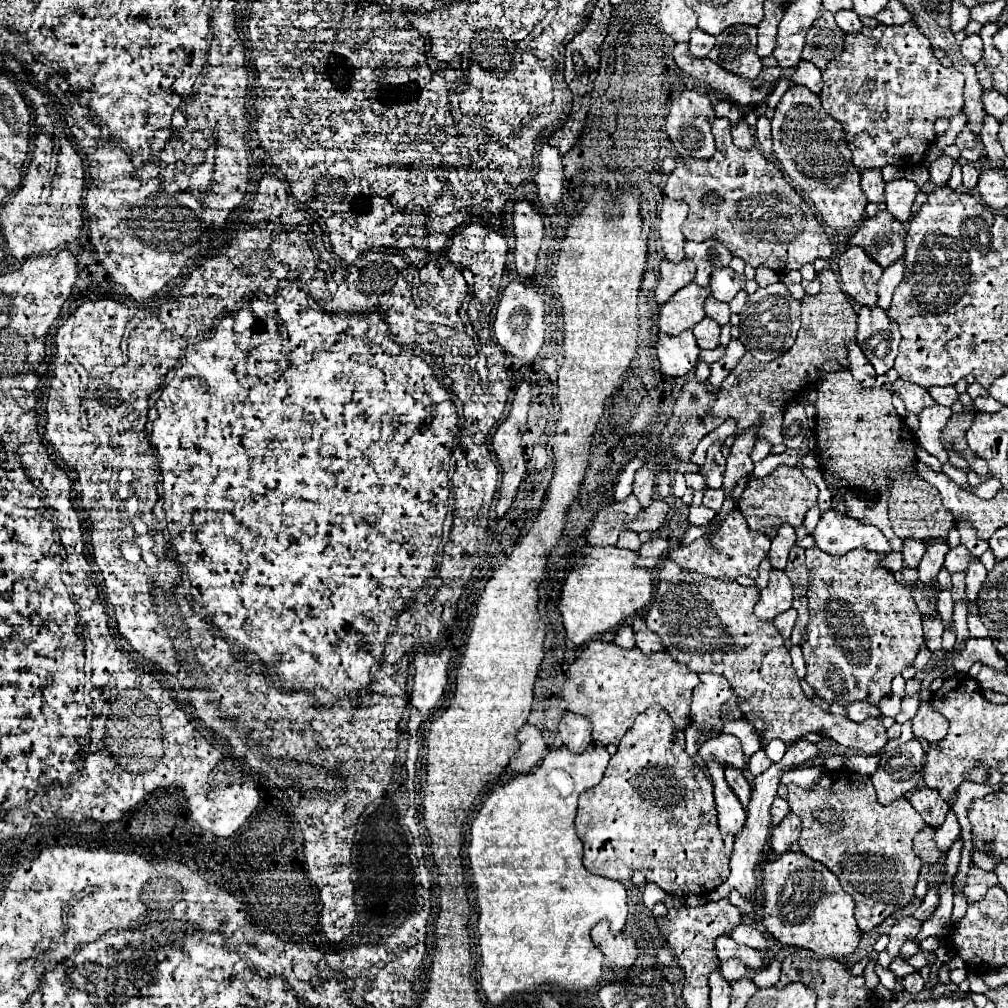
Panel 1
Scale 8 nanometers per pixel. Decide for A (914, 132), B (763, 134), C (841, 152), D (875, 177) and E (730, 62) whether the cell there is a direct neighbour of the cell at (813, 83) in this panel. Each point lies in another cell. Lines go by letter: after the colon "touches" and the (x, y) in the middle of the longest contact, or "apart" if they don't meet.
A: touches (822, 82)
B: apart
C: touches (807, 88)
D: apart
E: apart

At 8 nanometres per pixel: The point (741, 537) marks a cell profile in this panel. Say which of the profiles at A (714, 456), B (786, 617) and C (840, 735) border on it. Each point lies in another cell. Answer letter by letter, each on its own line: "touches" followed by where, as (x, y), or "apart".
A: apart
B: apart
C: touches (698, 572)

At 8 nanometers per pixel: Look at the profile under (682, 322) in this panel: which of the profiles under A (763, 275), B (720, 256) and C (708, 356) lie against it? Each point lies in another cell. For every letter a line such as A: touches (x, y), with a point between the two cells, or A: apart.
A: apart
B: touches (700, 285)
C: apart

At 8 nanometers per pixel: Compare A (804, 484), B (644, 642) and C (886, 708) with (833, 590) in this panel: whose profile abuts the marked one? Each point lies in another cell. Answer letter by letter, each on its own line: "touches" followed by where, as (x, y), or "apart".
A: apart
B: apart
C: touches (882, 698)

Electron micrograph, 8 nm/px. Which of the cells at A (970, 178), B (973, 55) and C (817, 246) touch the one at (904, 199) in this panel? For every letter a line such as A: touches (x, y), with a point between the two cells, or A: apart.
A: apart
B: apart
C: apart

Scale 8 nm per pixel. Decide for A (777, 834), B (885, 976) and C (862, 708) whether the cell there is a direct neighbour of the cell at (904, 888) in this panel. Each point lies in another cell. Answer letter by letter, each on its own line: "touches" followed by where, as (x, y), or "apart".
A: touches (800, 821)
B: apart
C: apart

